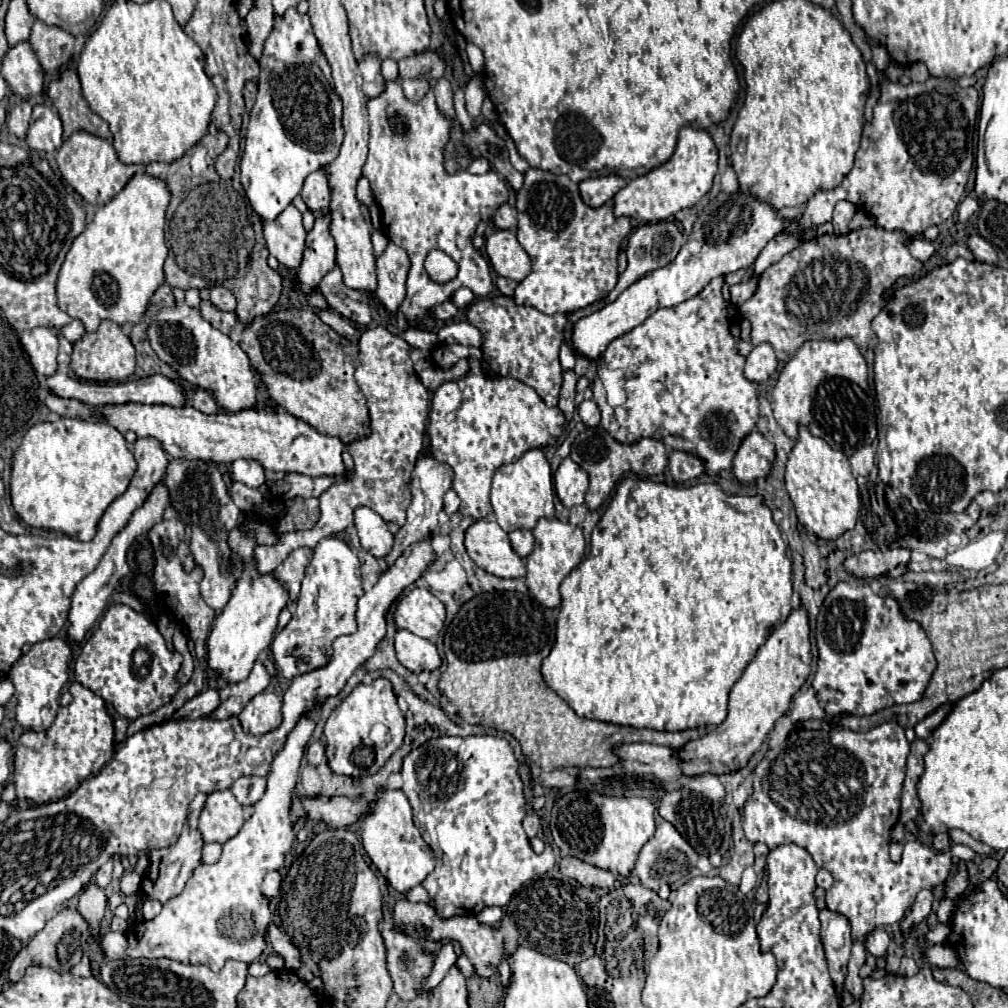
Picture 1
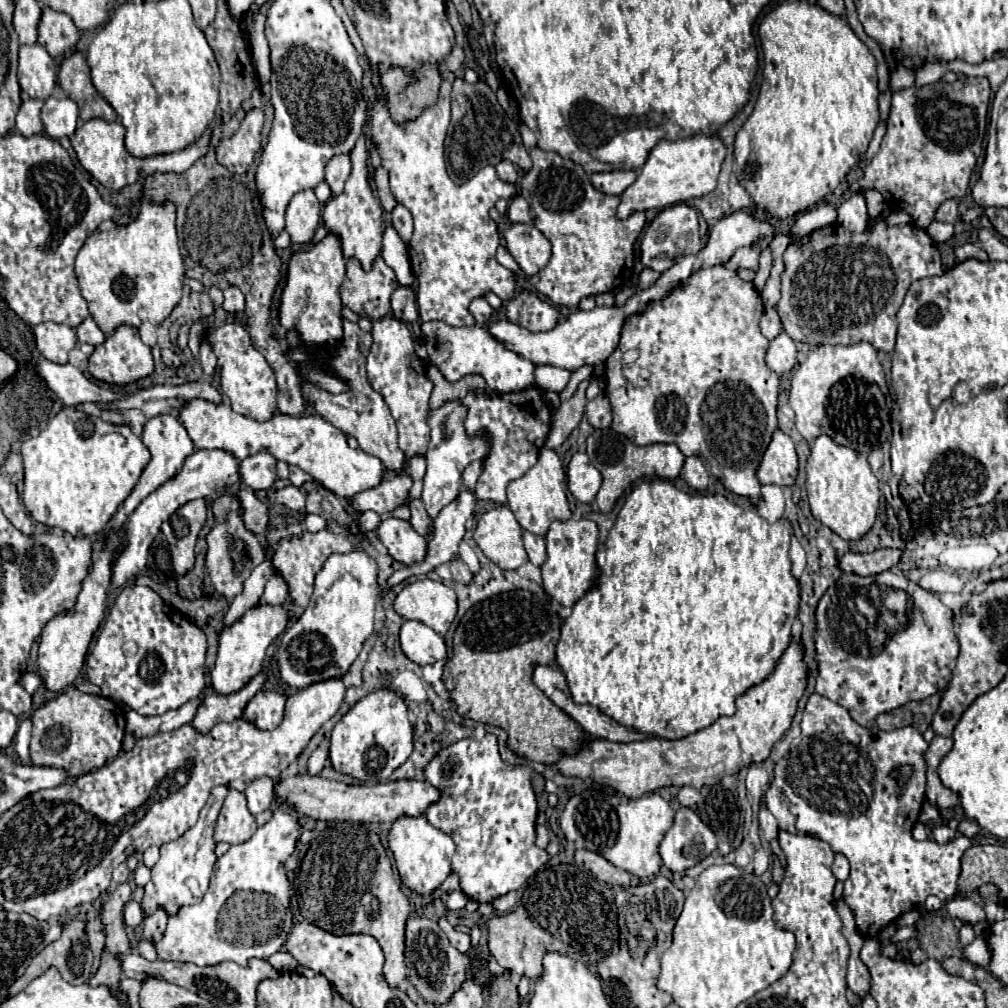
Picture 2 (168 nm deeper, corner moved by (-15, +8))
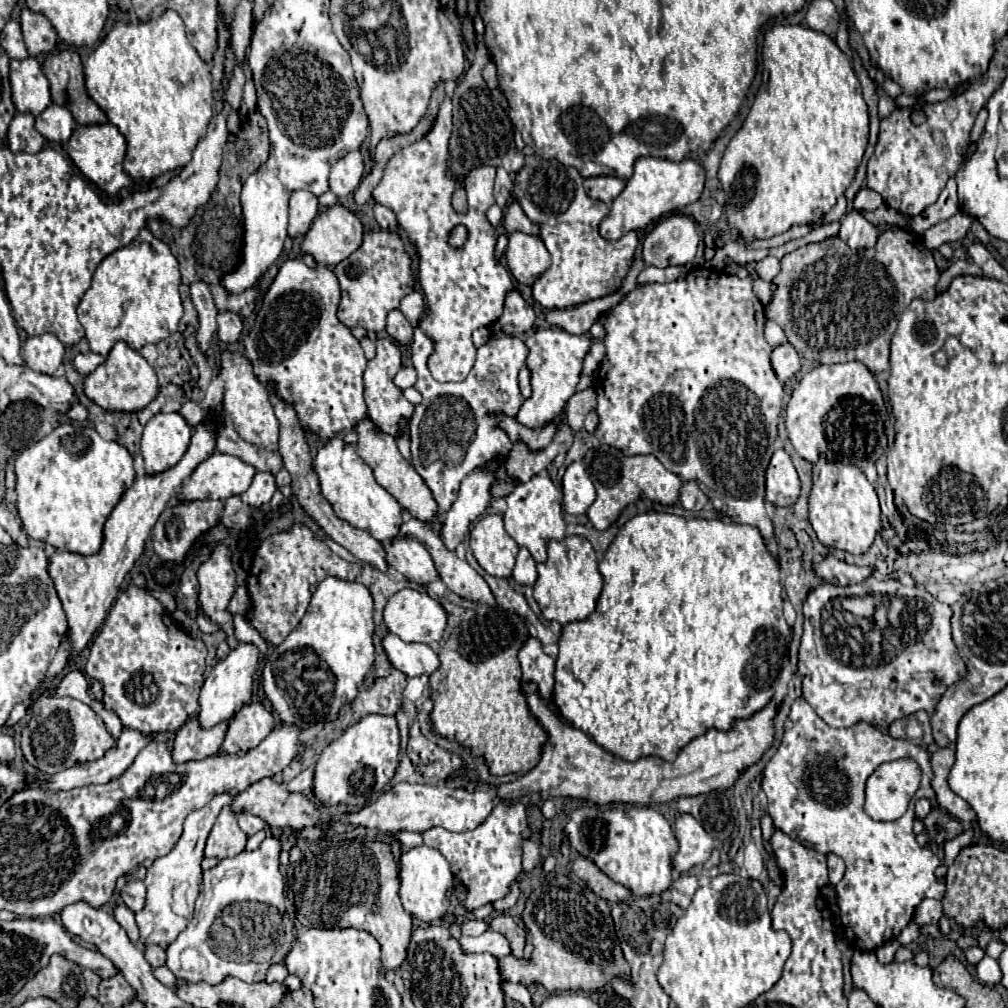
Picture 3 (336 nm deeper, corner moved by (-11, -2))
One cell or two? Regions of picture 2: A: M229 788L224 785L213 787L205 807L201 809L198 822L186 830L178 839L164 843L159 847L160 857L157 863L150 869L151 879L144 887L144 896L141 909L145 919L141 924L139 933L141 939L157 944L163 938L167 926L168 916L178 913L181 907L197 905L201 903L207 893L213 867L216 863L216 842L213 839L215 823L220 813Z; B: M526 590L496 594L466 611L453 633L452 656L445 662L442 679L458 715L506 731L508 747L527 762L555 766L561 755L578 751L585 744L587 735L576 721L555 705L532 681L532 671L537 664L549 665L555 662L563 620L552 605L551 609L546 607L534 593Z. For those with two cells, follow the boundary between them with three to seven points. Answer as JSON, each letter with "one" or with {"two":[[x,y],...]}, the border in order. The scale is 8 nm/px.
{"A":{"two":[[169,915],[160,906],[145,917]]},"B":"one"}

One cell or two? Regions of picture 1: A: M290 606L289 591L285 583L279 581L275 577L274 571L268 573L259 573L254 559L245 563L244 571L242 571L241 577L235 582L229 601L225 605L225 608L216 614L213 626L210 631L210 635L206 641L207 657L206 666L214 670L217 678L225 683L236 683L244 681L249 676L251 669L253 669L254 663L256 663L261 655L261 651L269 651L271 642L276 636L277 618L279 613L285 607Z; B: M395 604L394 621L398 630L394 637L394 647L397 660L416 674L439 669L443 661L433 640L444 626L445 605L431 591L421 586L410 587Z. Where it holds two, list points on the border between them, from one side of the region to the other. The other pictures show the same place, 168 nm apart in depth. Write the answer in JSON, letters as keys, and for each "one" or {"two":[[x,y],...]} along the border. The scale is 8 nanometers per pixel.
{"A":"one","B":{"two":[[398,630],[405,628],[414,634],[432,640]]}}

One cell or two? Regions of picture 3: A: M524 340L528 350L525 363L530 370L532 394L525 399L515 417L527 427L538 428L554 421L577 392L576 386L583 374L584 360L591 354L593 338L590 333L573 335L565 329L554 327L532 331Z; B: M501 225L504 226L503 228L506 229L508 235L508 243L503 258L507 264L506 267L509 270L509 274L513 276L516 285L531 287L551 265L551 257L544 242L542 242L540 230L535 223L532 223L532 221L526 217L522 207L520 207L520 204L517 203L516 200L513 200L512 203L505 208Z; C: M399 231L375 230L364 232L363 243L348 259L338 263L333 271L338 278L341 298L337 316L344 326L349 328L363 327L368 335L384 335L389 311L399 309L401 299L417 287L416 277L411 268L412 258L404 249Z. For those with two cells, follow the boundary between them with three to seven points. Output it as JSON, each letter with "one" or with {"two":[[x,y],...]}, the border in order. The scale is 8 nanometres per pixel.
{"A":"one","B":{"two":[[508,235],[514,231],[539,235]]},"C":"one"}

